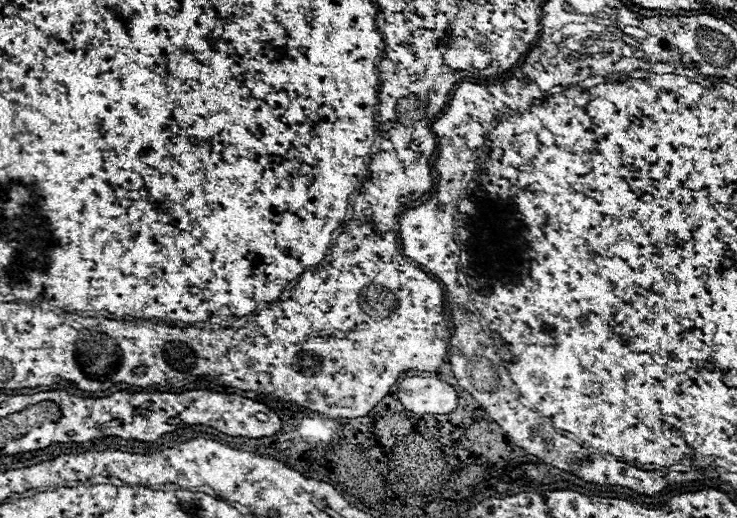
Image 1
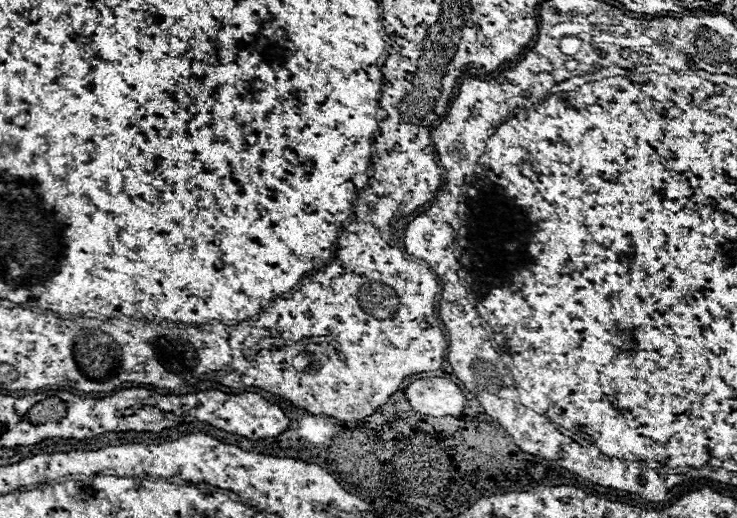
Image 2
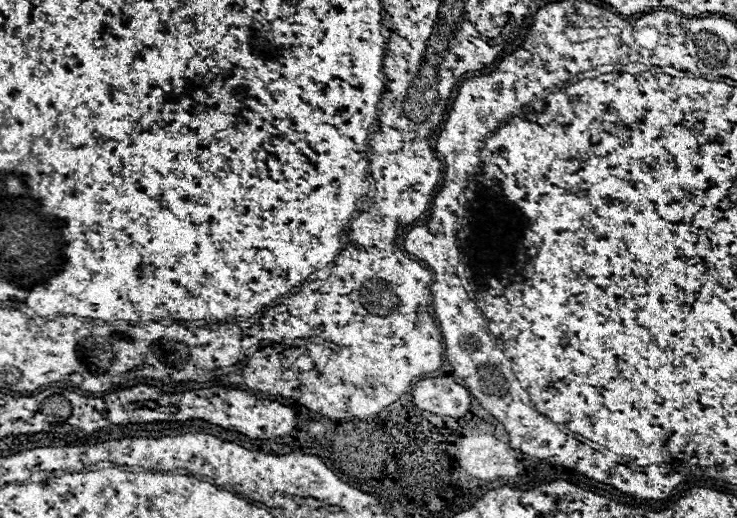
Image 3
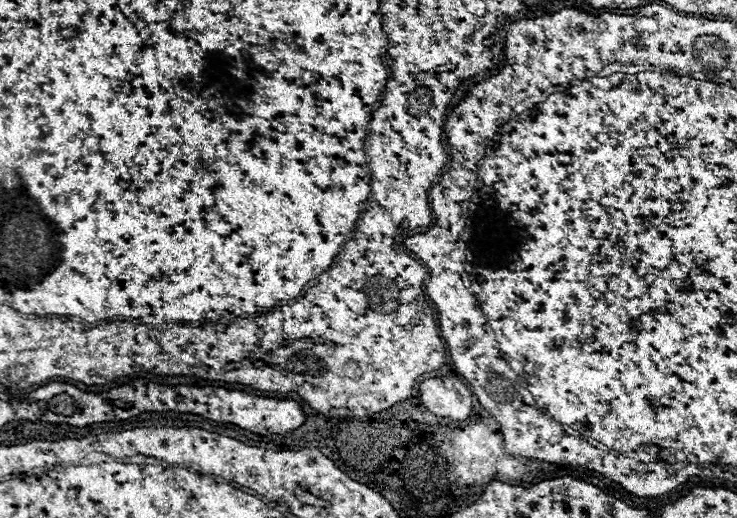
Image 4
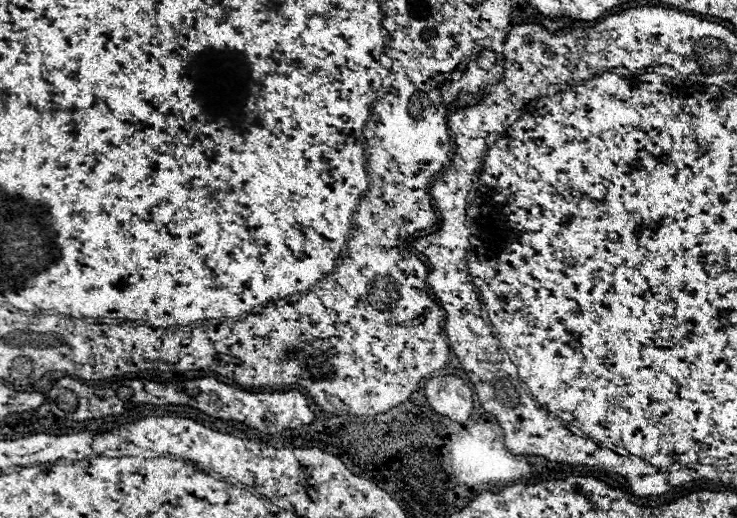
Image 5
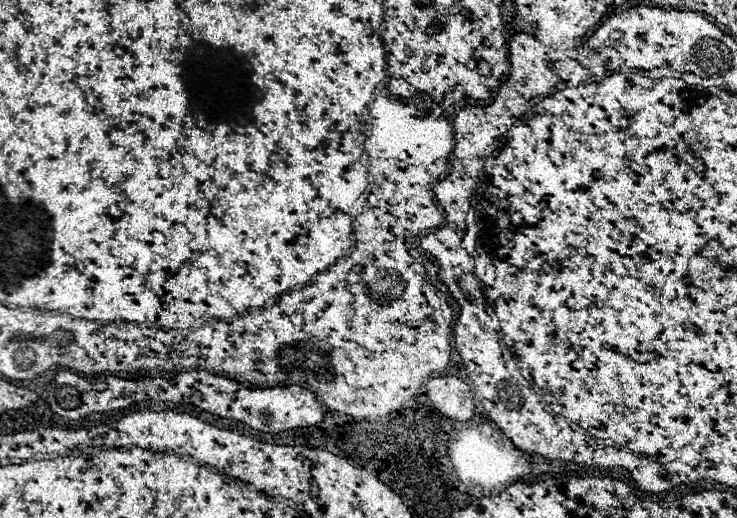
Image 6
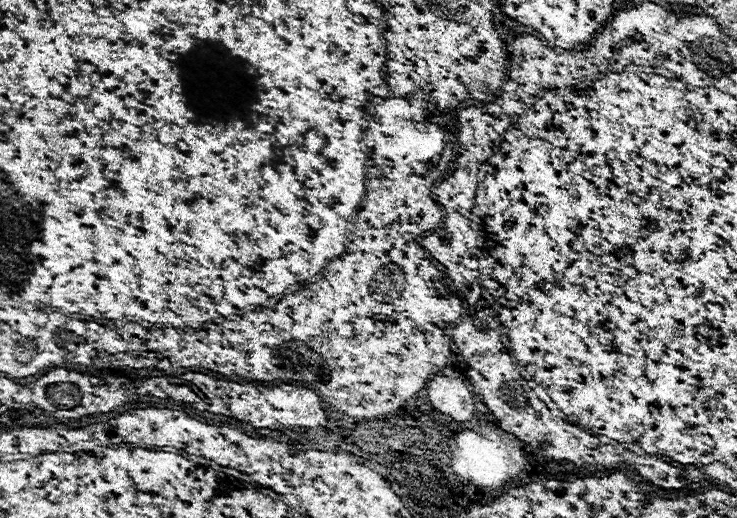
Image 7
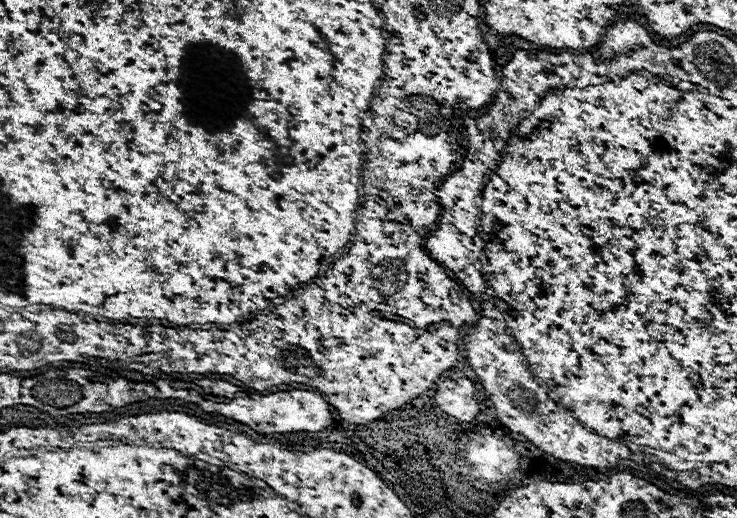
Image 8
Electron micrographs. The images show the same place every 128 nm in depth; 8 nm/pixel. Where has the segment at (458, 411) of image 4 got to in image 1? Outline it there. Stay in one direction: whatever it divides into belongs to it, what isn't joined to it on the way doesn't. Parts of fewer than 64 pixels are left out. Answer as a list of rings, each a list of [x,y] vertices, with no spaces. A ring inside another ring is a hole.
[[[412,376],[398,384],[398,400],[416,414],[448,414],[456,410],[456,390],[440,378]]]

